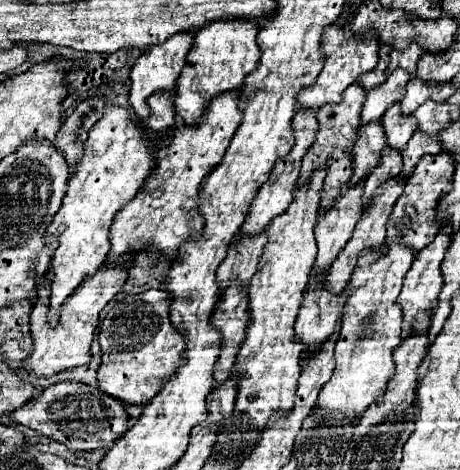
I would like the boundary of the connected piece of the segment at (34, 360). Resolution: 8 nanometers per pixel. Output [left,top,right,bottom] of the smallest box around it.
[21,262,127,378]

